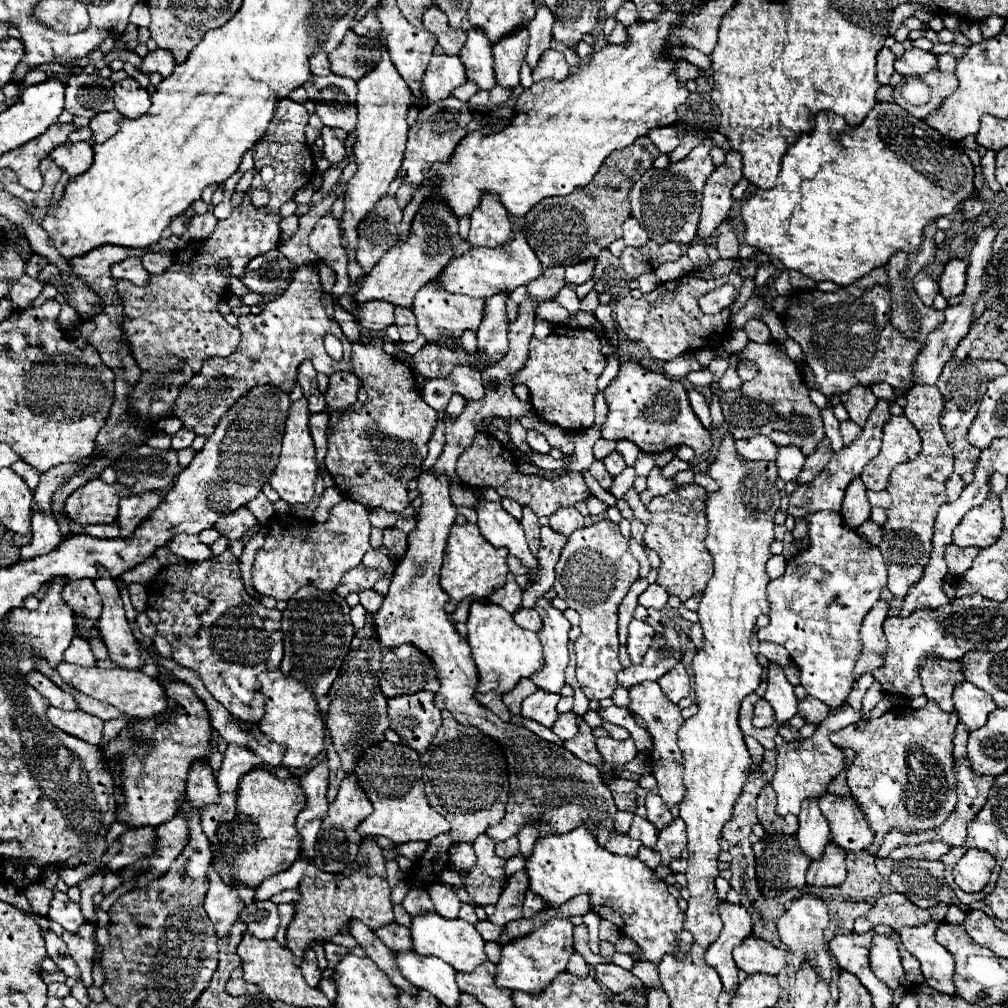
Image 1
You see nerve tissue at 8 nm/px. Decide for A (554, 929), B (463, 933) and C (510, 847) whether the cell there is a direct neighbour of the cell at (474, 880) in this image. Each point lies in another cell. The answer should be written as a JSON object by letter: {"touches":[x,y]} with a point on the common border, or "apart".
{"A":"apart","B":"apart","C":{"touches":[497,854]}}

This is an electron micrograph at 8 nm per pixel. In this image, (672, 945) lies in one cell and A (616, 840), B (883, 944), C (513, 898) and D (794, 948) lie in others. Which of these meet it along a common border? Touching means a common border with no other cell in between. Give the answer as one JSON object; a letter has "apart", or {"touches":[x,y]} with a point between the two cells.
{"A":{"touches":[619,855]},"B":"apart","C":{"touches":[527,877]},"D":"apart"}

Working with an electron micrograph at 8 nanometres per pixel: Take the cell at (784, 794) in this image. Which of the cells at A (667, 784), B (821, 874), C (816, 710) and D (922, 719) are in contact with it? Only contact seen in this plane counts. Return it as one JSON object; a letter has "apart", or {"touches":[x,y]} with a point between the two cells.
{"A":"apart","B":"apart","C":{"touches":[824,717]},"D":{"touches":[840,729]}}

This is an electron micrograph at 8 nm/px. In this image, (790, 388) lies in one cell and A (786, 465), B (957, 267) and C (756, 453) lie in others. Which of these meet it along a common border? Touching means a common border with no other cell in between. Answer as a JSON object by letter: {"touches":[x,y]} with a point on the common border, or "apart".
{"A":{"touches":[797,447]},"B":"apart","C":{"touches":[759,434]}}

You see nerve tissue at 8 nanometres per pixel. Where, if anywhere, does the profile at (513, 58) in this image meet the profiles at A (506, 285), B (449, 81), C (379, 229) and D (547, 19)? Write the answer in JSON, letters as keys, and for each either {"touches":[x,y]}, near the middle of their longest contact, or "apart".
{"A":"apart","B":"apart","C":"apart","D":{"touches":[526,44]}}

